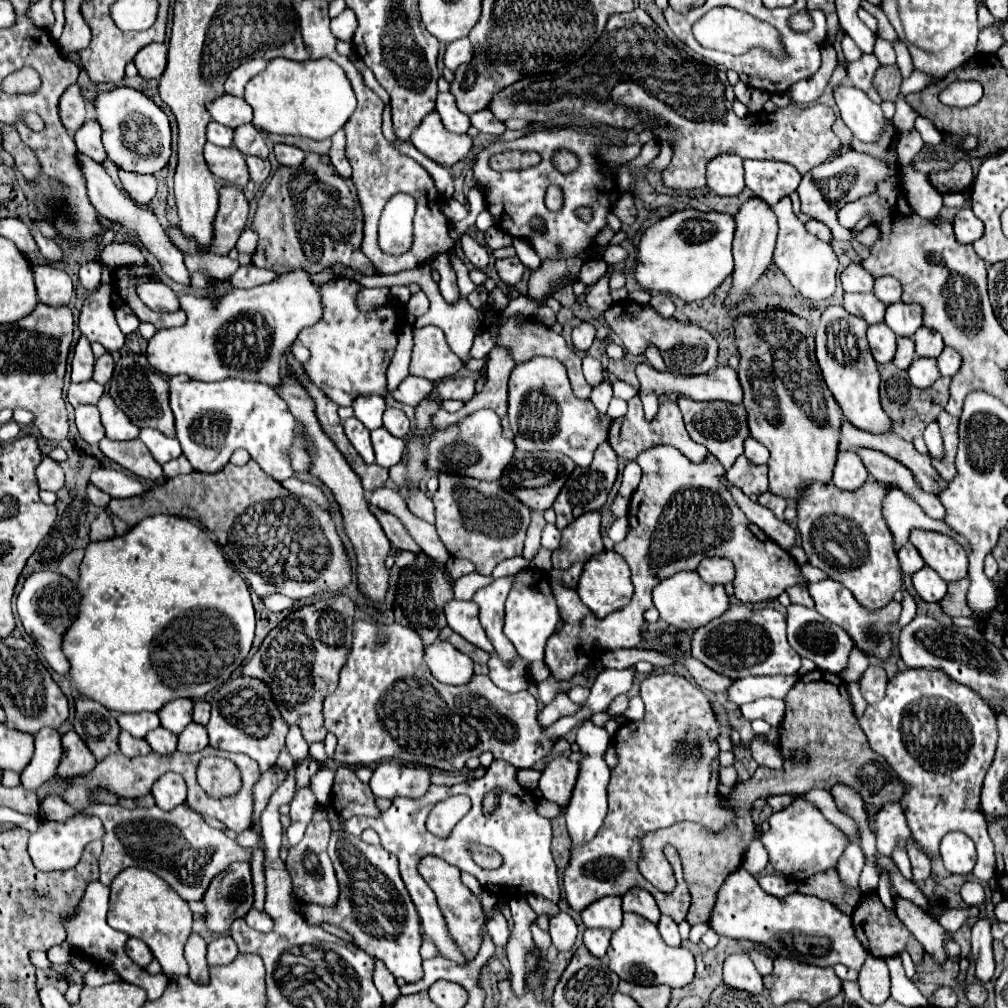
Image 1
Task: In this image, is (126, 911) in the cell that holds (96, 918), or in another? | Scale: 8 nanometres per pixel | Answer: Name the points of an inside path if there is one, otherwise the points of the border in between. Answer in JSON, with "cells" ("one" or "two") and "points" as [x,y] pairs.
{"cells":"two","points":[[110,887],[109,910],[107,913],[108,924],[129,936],[128,941],[125,943],[126,954],[138,966],[145,968]]}

